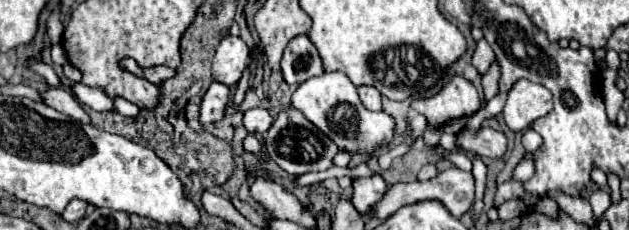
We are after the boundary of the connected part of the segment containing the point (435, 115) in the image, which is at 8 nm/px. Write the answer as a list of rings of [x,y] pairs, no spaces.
[[[451,74],[447,84],[429,98],[415,98],[411,108],[425,114],[431,124],[445,124],[453,118],[475,114],[481,108],[477,88],[459,74]]]

